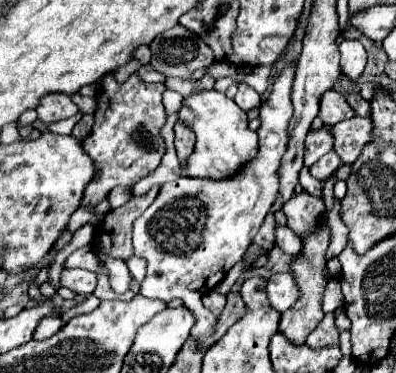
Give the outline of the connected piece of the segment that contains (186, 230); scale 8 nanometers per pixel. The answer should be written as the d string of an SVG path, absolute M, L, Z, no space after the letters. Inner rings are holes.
M293 65L273 85L267 101L261 103L259 127L259 157L245 165L245 171L227 181L203 181L179 177L165 183L151 207L135 221L133 255L147 261L147 275L141 283L141 295L169 303L179 297L195 317L191 337L205 341L215 329L217 317L203 307L201 297L223 281L227 271L243 259L249 243L257 235L267 209L275 201L279 189L279 161L287 147L287 125L293 113L291 85Z

